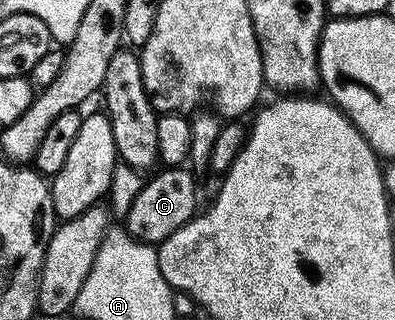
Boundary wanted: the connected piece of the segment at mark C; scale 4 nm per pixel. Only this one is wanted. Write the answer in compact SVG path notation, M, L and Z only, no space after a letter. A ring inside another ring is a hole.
M166 166L161 170L163 172L155 171L155 176L150 176L145 181L143 189L136 195L136 200L132 202L124 219L125 230L135 240L155 246L167 240L176 230L180 230L180 226L193 220L199 211L198 188L194 185L196 177L193 171L186 166Z

